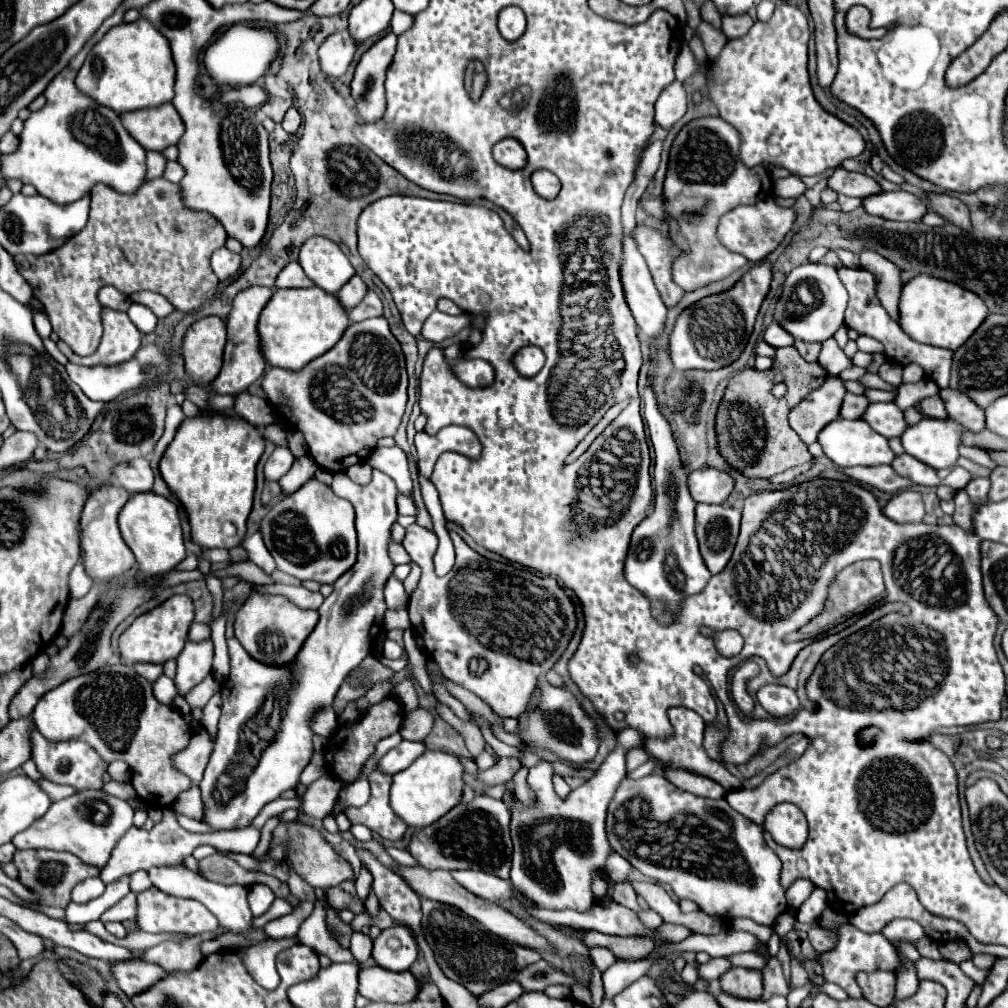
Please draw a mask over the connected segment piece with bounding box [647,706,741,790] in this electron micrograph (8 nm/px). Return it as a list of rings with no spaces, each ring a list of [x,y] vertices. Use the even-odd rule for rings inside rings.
[[[673,706],[673,710],[669,710],[669,720],[675,728],[675,736],[669,738],[669,740],[649,740],[649,744],[647,744],[651,754],[657,756],[665,768],[681,768],[681,770],[687,770],[687,772],[697,772],[699,776],[705,776],[705,778],[711,778],[711,780],[719,782],[727,790],[741,788],[741,780],[737,776],[733,776],[721,762],[715,762],[707,756],[707,752],[703,748],[705,722],[699,714],[695,714],[693,710],[683,708],[683,706]]]

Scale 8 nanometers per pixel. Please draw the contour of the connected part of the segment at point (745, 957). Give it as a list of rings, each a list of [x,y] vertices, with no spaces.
[[[739,952],[739,954],[731,954],[727,956],[727,960],[731,962],[731,966],[741,966],[741,968],[755,968],[761,970],[765,968],[765,958],[755,954],[755,952]]]

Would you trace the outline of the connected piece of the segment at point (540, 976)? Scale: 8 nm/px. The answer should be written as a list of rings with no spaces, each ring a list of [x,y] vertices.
[[[539,960],[537,964],[531,964],[529,968],[525,968],[525,972],[521,972],[521,976],[517,976],[517,982],[521,982],[521,986],[525,986],[525,990],[545,990],[551,984],[565,984],[571,986],[575,984],[575,978],[551,968],[545,960]]]

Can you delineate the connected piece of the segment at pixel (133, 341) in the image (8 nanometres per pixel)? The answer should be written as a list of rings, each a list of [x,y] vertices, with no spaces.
[[[103,308],[101,322],[103,322],[103,338],[93,356],[85,356],[85,358],[77,356],[63,340],[57,342],[59,350],[69,358],[69,362],[81,366],[95,366],[95,364],[113,366],[127,362],[135,356],[135,352],[141,348],[141,332],[129,320],[127,312]]]

